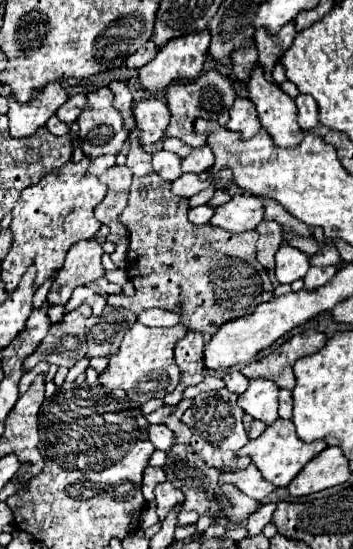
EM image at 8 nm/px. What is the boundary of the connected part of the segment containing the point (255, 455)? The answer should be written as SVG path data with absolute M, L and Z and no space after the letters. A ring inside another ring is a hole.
M278 418L276 422L272 422L270 426L266 426L266 430L254 438L254 440L248 440L248 444L244 448L238 450L238 456L250 456L250 460L256 464L256 468L262 472L262 478L274 486L288 486L294 476L314 458L318 456L322 450L326 448L326 444L322 444L320 440L318 442L302 442L298 440L296 436L296 428L292 424L292 420L284 420L284 418Z

